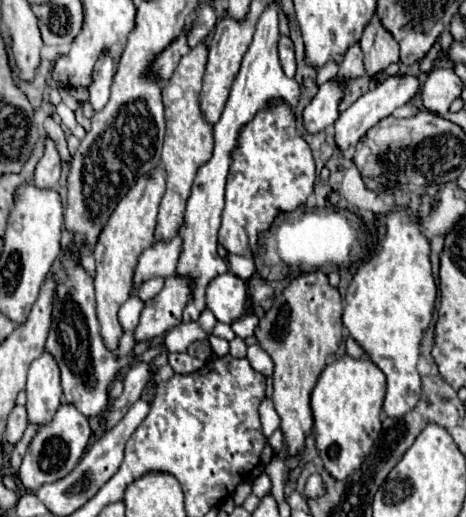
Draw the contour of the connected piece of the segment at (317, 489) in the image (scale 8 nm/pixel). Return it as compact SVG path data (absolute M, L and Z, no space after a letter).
M312 474L312 476L306 480L306 486L304 486L304 496L306 496L306 500L316 500L316 498L320 498L324 492L326 492L326 488L324 488L322 476L320 476L320 474Z

